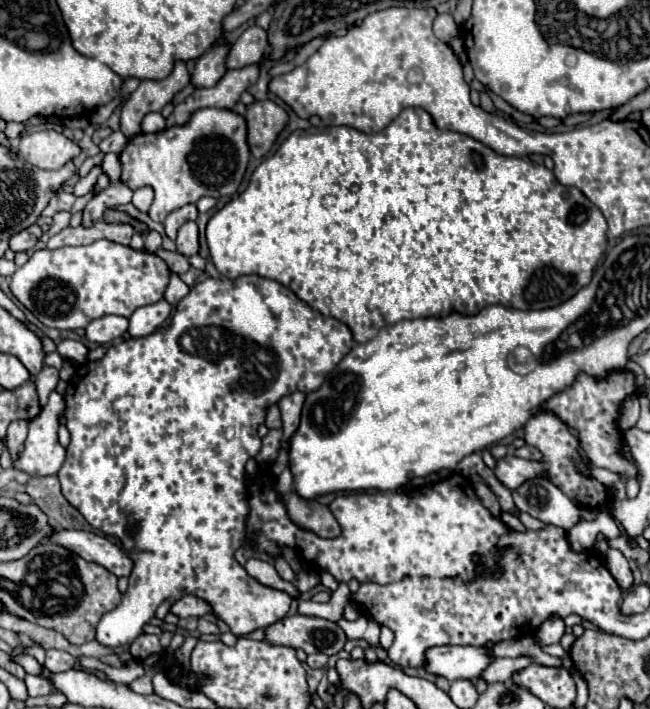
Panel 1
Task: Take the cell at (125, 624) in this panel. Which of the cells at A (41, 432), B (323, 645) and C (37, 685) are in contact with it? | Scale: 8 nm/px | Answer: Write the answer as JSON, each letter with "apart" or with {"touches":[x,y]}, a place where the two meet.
{"A":{"touches":[63,462]},"B":{"touches":[282,617]},"C":"apart"}

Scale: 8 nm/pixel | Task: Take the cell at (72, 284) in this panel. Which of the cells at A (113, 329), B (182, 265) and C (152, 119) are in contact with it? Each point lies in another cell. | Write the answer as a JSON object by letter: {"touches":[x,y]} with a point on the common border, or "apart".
{"A":{"touches":[107,315]},"B":{"touches":[164,261]},"C":"apart"}

